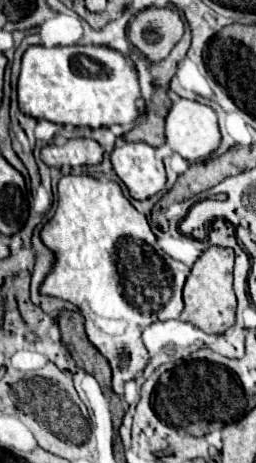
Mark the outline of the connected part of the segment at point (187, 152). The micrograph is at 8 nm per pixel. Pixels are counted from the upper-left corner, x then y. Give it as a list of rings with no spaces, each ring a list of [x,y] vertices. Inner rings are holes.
[[[177,98],[165,120],[165,138],[167,138],[167,144],[171,144],[171,148],[185,160],[207,158],[213,150],[217,150],[221,142],[221,134],[217,126],[217,112],[211,106],[205,106],[187,98]]]

